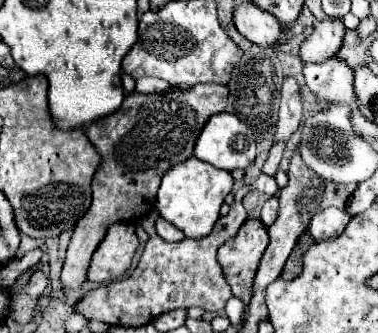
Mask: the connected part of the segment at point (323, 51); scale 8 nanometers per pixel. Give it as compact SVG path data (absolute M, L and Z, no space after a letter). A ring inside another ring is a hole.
M341 18L333 20L315 20L313 34L301 46L301 60L303 62L323 62L325 58L333 56L345 36L345 26Z

